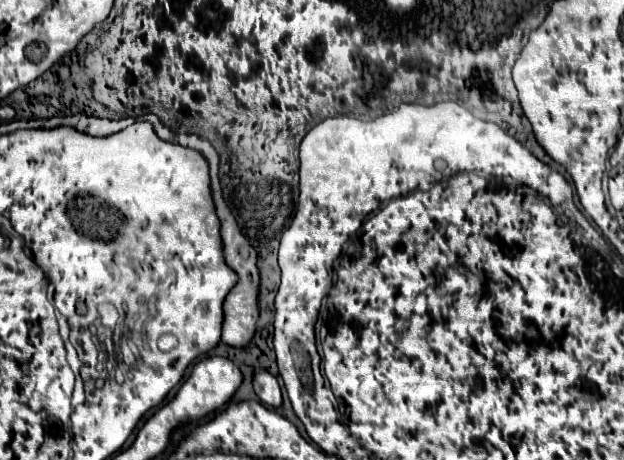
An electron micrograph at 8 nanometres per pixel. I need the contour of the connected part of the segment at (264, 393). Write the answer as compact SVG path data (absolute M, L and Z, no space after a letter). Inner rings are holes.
M258 369L252 377L252 387L256 391L256 395L260 397L260 401L264 401L270 407L278 407L282 405L282 391L280 385L276 381L276 377L268 371L268 369Z

